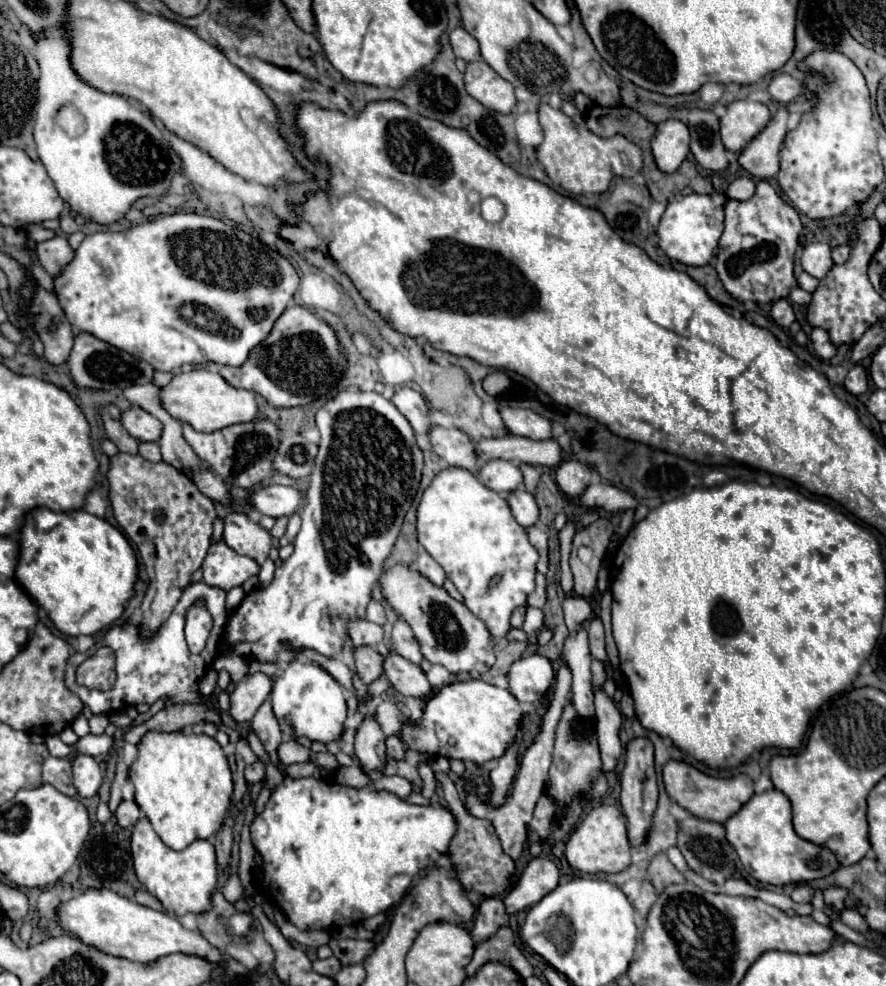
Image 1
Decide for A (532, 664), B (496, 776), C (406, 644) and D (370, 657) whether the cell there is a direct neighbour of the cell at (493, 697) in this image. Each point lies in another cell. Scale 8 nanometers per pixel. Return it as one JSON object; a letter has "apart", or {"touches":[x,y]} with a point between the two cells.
{"A":{"touches":[515,697]},"B":{"touches":[505,750]},"C":"apart","D":"apart"}

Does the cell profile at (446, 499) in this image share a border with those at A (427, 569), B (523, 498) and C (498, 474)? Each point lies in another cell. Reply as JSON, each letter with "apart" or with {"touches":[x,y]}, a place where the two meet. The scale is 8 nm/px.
{"A":{"touches":[436,561]},"B":{"touches":[512,513]},"C":{"touches":[488,487]}}

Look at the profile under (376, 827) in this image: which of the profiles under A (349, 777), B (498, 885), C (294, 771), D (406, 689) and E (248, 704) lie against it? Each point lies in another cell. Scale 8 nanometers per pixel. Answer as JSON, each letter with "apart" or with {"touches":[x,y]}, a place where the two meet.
{"A":{"touches":[347,785]},"B":{"touches":[456,827]},"C":{"touches":[300,777]},"D":"apart","E":"apart"}

